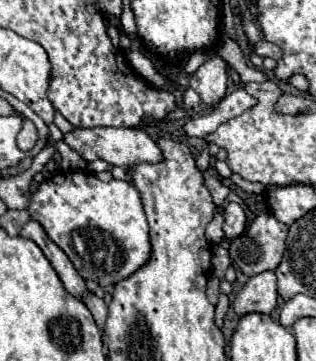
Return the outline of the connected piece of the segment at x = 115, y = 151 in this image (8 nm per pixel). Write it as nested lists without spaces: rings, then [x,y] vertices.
[[[89,128],[89,130],[73,130],[69,134],[65,134],[63,138],[75,152],[79,152],[87,162],[91,160],[105,160],[113,166],[135,166],[135,164],[143,164],[143,162],[151,162],[157,164],[163,160],[161,148],[157,146],[157,142],[143,132],[141,128]]]

